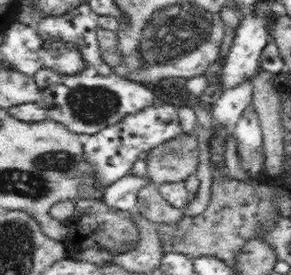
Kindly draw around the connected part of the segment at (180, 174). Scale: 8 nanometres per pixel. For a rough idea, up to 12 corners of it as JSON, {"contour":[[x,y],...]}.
{"contour":[[193,135],[149,152],[143,170],[154,184],[184,182],[197,172]]}

